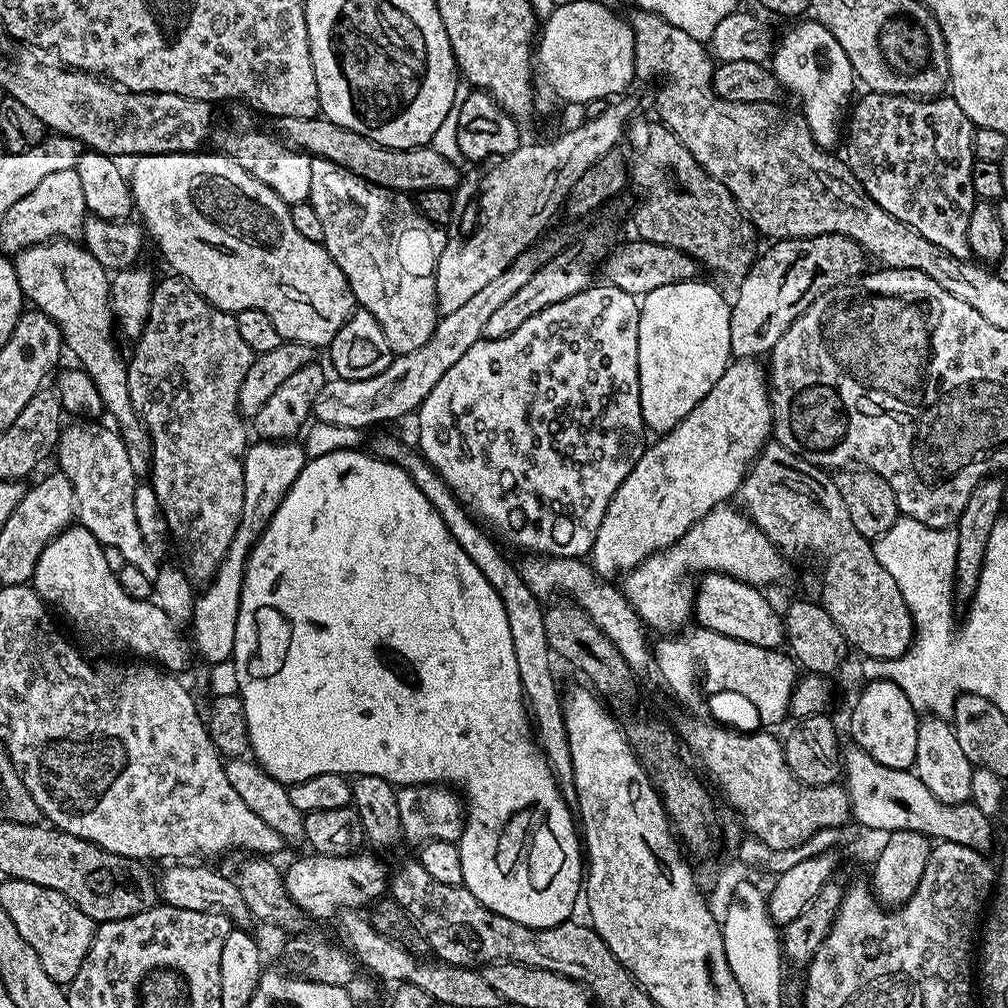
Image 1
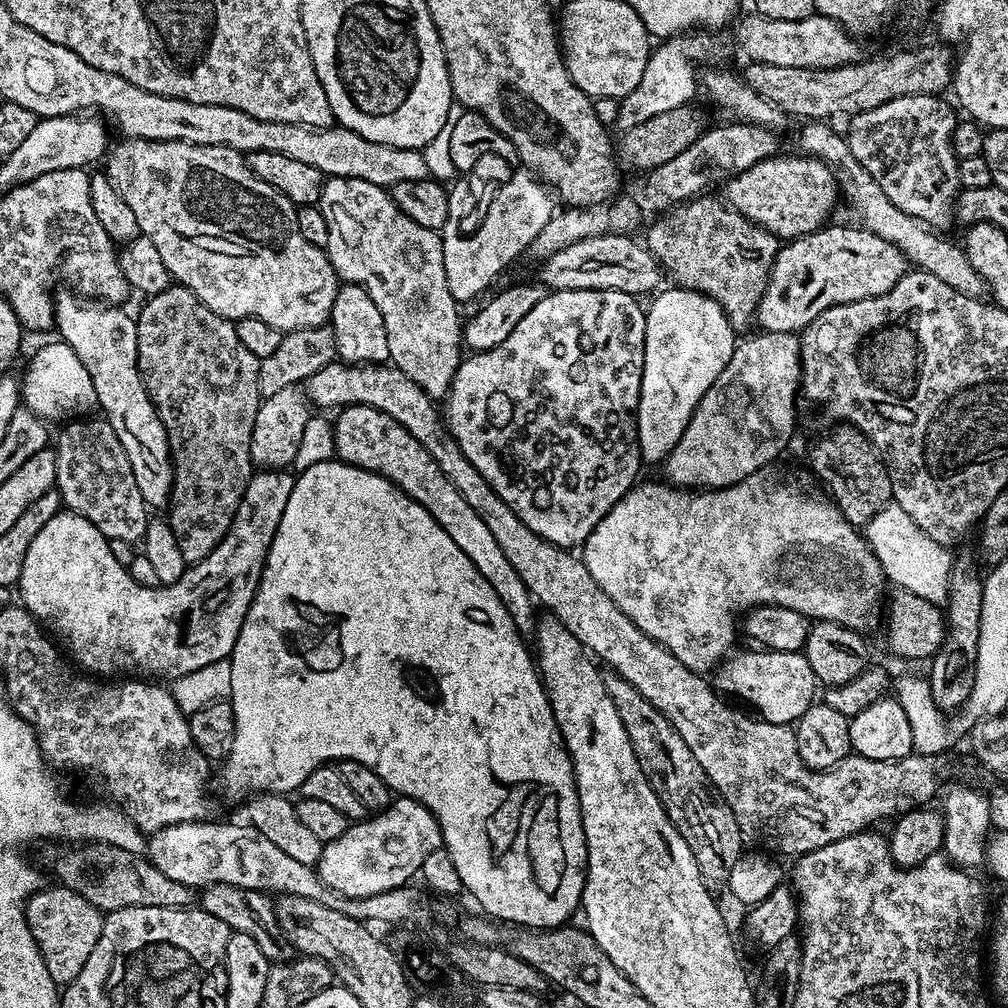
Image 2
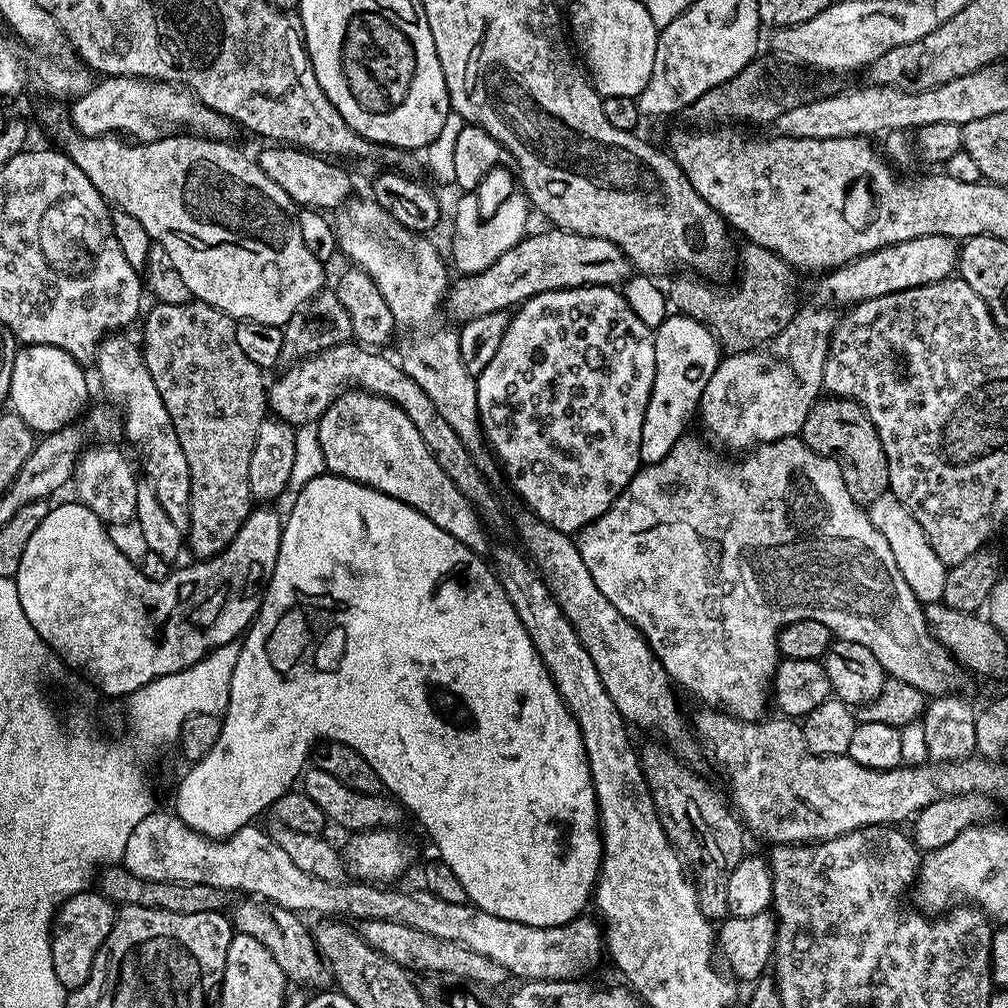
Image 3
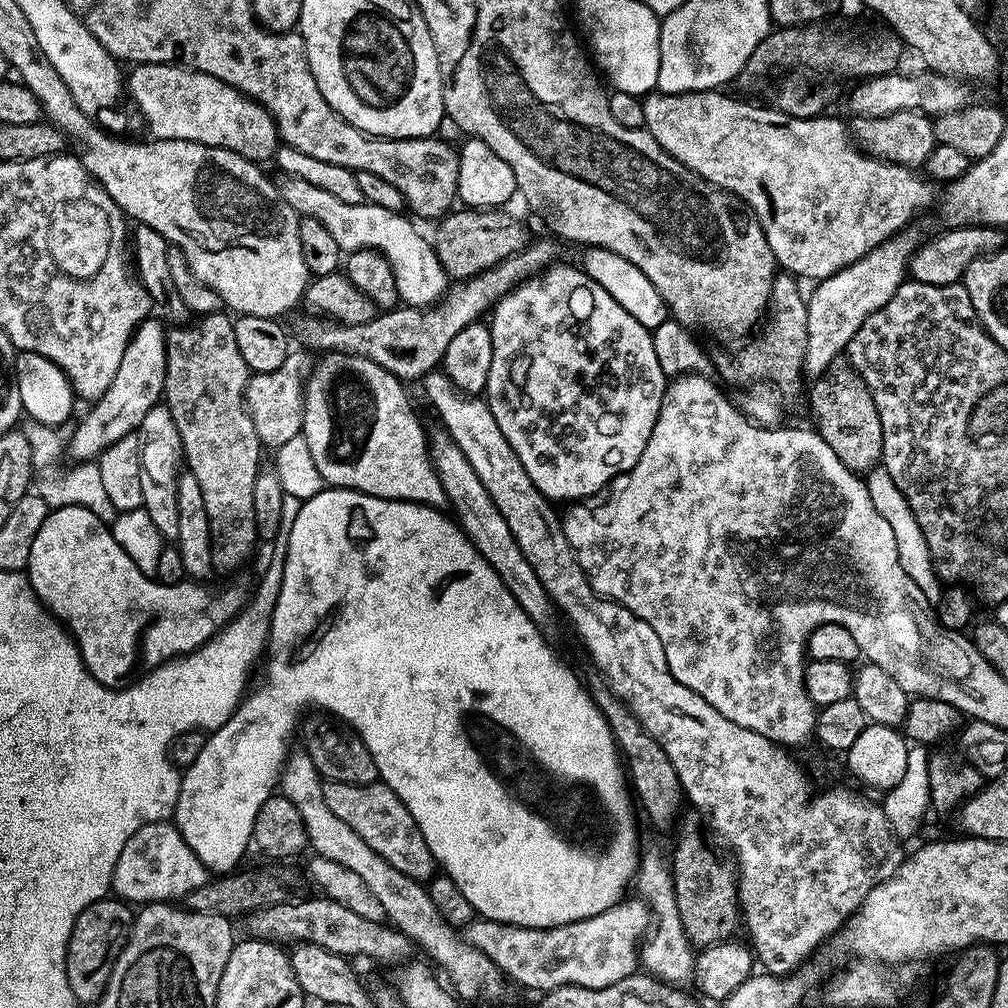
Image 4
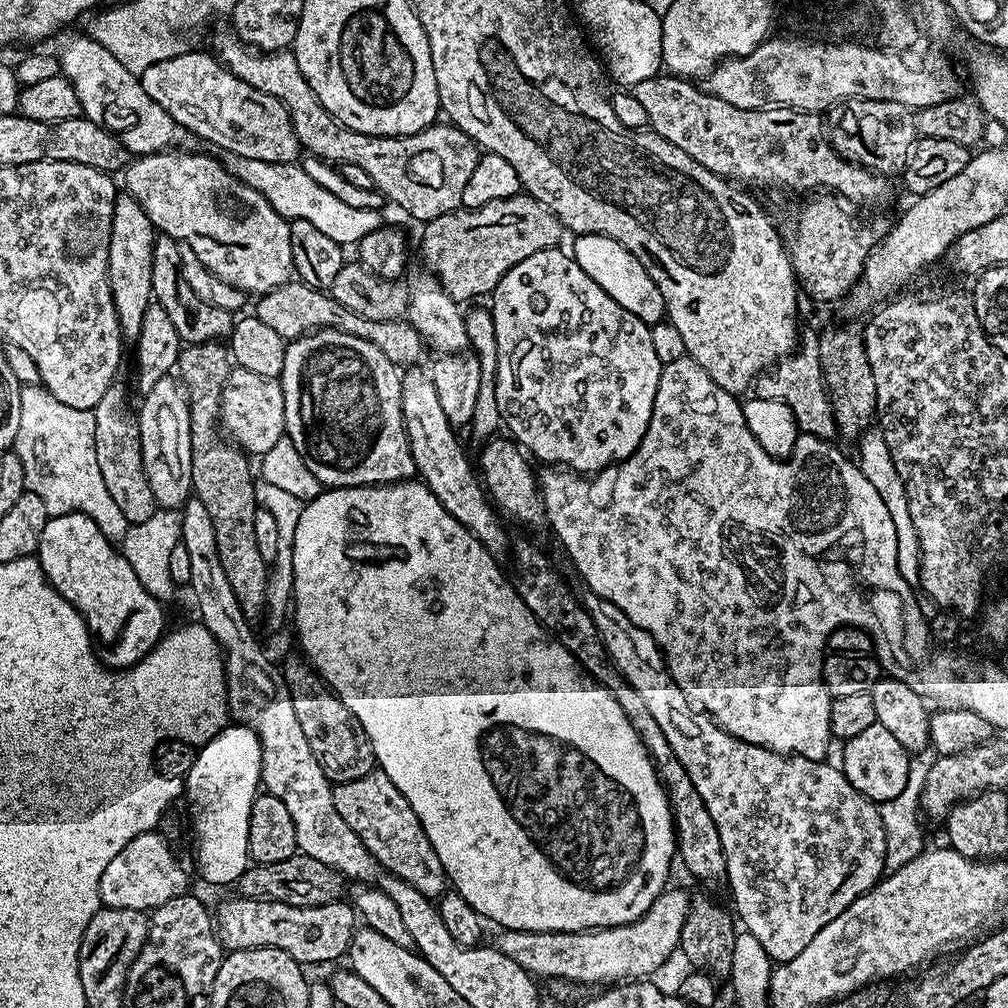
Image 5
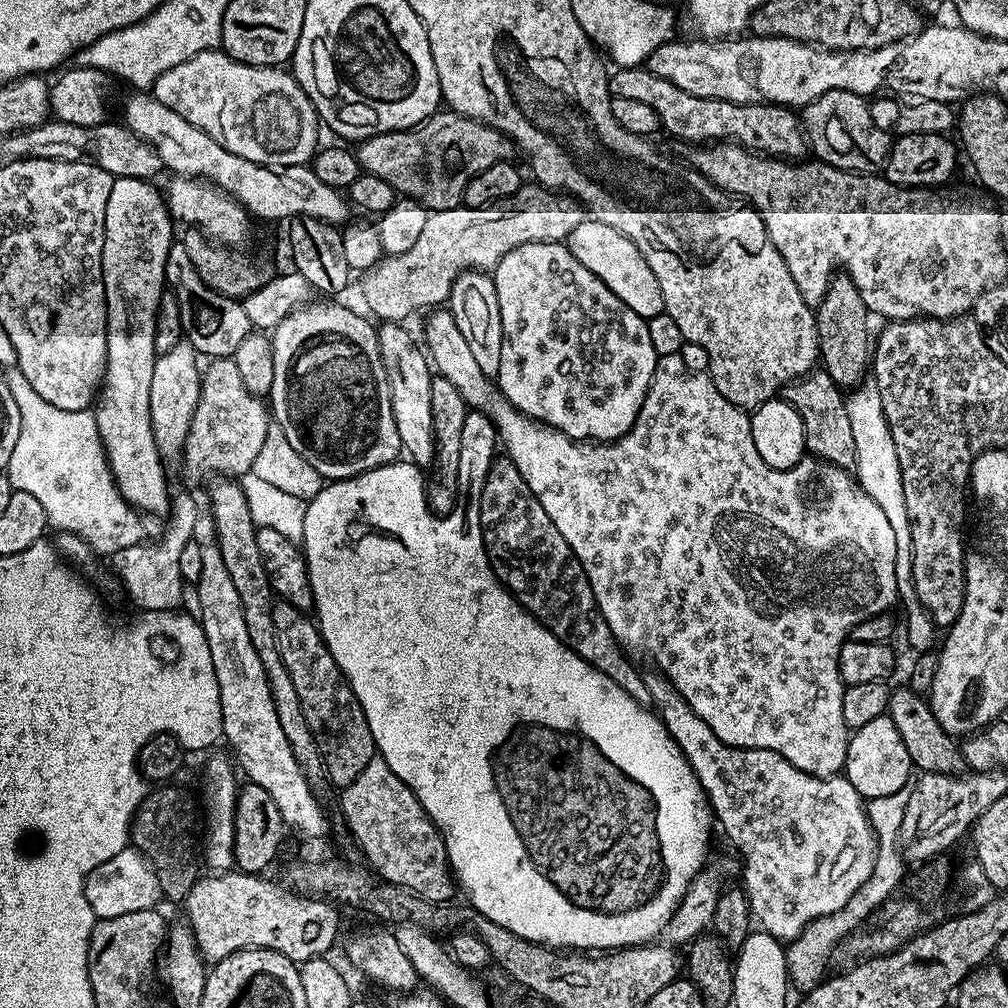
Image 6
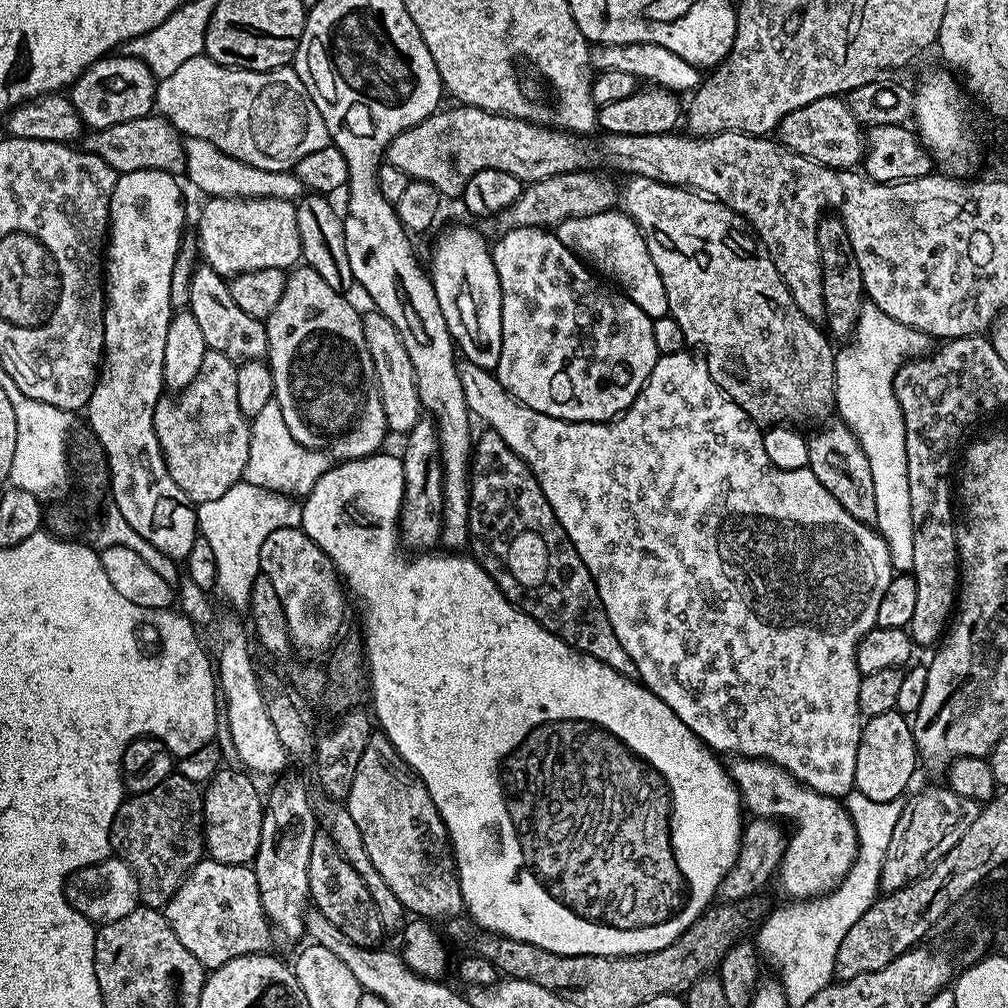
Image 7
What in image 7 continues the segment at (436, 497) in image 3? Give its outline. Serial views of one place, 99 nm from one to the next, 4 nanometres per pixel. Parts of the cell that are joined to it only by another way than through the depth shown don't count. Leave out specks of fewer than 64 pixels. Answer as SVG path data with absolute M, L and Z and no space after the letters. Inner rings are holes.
M296 266L287 273L282 298L274 306L266 321L268 330L267 361L272 369L274 398L282 406L286 424L296 440L304 440L307 432L324 436L349 436L352 439L353 457L370 456L381 451L380 444L388 432L386 414L382 410L382 398L376 385L374 364L364 337L361 313L356 313L349 297L330 290L322 274L307 266Z

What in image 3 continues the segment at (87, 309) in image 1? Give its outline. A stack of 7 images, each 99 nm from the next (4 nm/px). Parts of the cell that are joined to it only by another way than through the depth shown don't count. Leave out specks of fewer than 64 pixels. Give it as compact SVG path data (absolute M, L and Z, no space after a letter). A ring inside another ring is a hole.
M108 334L96 349L95 364L105 394L124 411L122 436L140 451L140 460L144 463L143 479L152 485L154 494L158 494L158 503L166 510L166 518L170 518L180 532L187 533L190 526L190 466L186 466L186 454L182 454L178 434L174 434L174 422L170 422L166 402L162 402L162 394L158 394L154 378L150 378L141 349L137 345L135 348L124 334Z

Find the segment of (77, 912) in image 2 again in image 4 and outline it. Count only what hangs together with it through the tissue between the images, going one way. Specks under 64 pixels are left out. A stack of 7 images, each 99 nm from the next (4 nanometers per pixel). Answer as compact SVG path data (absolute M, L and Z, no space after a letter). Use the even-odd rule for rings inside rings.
M119 898L99 900L78 914L68 943L66 972L74 998L81 1005L91 1006L104 993L112 973L112 962L128 940L133 919L133 909Z

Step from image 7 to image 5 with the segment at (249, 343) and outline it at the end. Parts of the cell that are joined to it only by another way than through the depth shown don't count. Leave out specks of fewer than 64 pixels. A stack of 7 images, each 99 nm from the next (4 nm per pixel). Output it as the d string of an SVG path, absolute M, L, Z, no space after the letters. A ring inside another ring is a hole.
M157 235L154 242L154 258L152 259L152 294L154 300L170 316L171 323L178 332L178 338L185 345L210 344L231 337L234 323L233 313L210 306L210 302L202 302L190 286L186 286L186 278L180 273L180 255L178 242L173 236Z

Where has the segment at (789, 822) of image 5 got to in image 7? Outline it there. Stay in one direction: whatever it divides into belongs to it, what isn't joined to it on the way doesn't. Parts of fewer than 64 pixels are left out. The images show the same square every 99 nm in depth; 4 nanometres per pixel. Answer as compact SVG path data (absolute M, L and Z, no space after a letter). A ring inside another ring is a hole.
M740 758L735 762L730 775L746 801L747 811L756 818L788 816L796 823L796 830L787 837L787 848L779 857L781 890L797 901L822 896L834 888L835 880L848 872L857 849L856 831L843 803L835 796L807 788L767 760Z

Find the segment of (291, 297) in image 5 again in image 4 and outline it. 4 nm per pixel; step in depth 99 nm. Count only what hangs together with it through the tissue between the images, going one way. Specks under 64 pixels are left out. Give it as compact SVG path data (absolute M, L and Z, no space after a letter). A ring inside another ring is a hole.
M533 239L528 247L514 253L510 258L498 262L490 270L479 272L468 280L455 281L445 292L441 300L437 300L430 308L410 308L397 306L391 310L381 311L372 317L370 322L357 324L339 324L315 314L305 315L305 320L296 324L296 336L305 349L316 354L329 352L347 352L350 356L370 358L370 362L378 362L390 374L394 374L402 382L419 381L429 372L441 367L446 346L466 326L477 323L480 316L489 311L508 292L513 292L520 283L532 276L539 276L545 268L557 263L557 241Z

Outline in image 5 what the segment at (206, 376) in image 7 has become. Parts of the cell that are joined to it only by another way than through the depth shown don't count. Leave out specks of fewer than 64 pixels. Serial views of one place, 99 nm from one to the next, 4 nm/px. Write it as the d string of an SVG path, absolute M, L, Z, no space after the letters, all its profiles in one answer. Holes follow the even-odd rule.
M233 367L232 373L226 378L220 399L220 426L230 437L231 443L249 457L264 456L266 450L274 447L274 442L286 436L284 399L279 379L262 378L250 370Z

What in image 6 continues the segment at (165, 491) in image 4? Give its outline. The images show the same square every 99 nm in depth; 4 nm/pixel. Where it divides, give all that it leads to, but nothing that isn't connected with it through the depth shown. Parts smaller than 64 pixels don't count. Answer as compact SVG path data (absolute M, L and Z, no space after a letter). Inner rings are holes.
M187 342L178 343L172 350L157 355L154 362L154 379L150 382L150 422L160 458L168 466L179 465L184 454L186 434L200 397L202 364L199 362L196 347Z

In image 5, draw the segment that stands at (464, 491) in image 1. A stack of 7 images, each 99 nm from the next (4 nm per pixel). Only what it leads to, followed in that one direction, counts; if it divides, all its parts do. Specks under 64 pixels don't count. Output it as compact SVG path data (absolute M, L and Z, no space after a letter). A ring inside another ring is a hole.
M560 248L542 250L538 254L530 254L530 258L525 258L518 262L503 276L498 282L495 292L491 293L490 313L494 324L494 334L497 340L497 402L498 410L503 427L509 428L511 439L519 444L521 449L529 457L541 460L544 466L563 466L577 474L595 474L608 468L612 464L620 464L634 450L638 450L638 442L642 442L642 434L646 434L646 426L650 426L650 414L654 410L654 394L658 394L658 378L660 377L661 363L658 354L654 354L654 341L650 338L651 327L644 324L635 316L630 314L594 278L590 278L578 266L578 262L572 259L567 251Z

